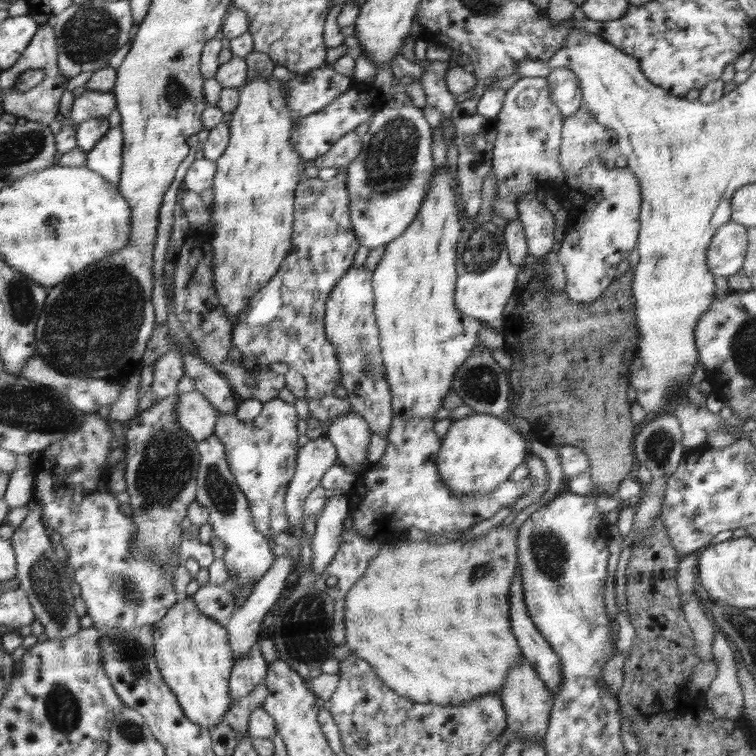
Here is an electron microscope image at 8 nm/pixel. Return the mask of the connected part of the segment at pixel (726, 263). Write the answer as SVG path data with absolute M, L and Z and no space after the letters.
M732 220L722 224L708 246L708 271L725 277L736 274L743 266L747 242L747 227L743 224Z

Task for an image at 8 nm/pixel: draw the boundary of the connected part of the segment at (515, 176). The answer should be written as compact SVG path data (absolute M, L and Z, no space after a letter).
M520 77L506 91L505 99L496 118L497 138L492 150L492 172L496 175L498 189L496 197L506 197L517 202L522 195L535 192L537 188L550 188L556 192L568 209L569 216L565 226L565 236L558 250L558 262L564 266L566 274L566 295L574 301L588 302L598 299L608 285L618 276L618 264L636 249L640 232L640 207L642 202L641 188L636 176L628 167L608 169L596 157L582 169L578 175L566 175L560 168L561 132L563 127L562 113L550 100L547 77Z

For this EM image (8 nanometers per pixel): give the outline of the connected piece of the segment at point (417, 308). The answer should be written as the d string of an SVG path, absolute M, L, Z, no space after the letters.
M448 162L443 167L434 165L426 198L416 218L396 240L384 245L384 254L372 271L374 316L379 330L382 367L392 394L393 419L432 419L436 422L436 413L443 408L446 394L453 389L457 371L467 362L472 349L477 345L478 330L482 328L478 319L462 314L455 305L456 249L463 227L459 221L461 212L456 206L455 190L458 182L451 175L449 166Z

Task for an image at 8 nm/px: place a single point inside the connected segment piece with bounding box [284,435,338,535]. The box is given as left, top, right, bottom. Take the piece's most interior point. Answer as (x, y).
(317, 456)

